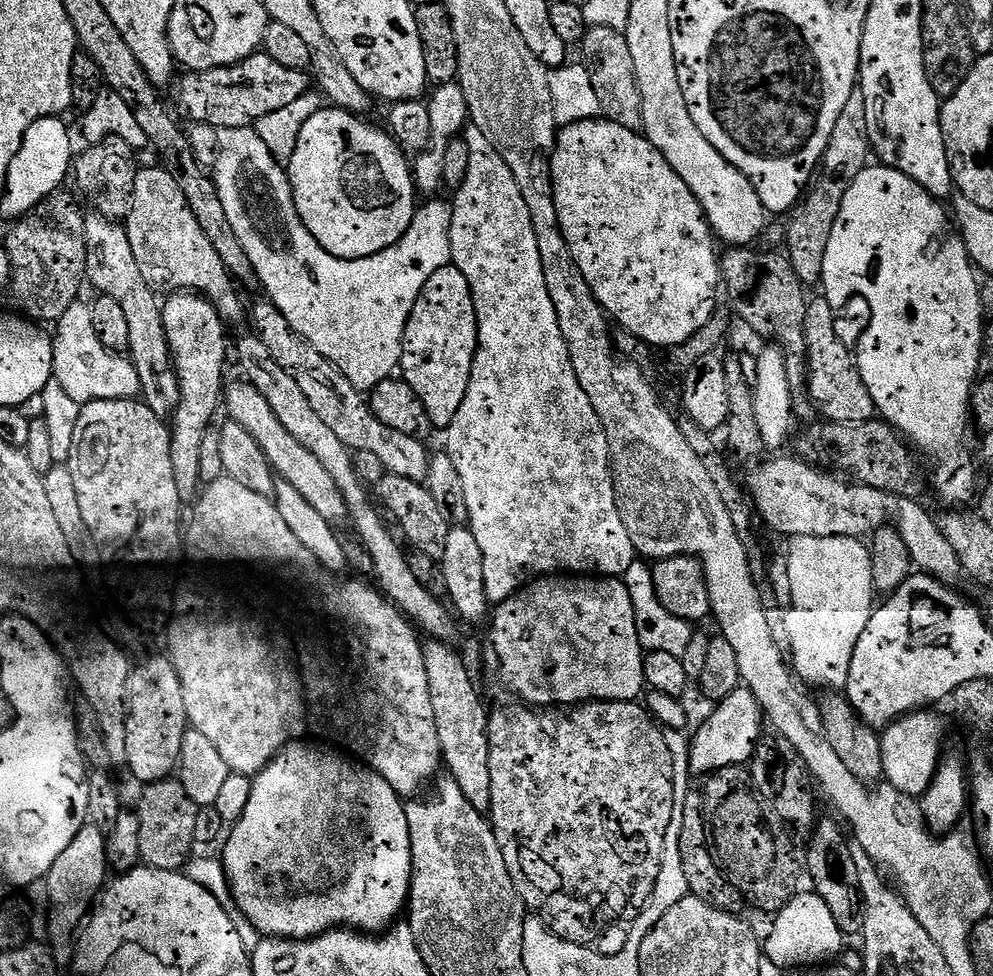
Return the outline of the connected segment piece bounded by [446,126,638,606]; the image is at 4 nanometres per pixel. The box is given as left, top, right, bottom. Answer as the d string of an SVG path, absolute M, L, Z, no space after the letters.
M468 126L462 133L462 139L470 146L470 171L466 174L466 182L455 189L451 197L452 221L450 222L450 250L452 264L462 274L466 274L466 282L470 282L470 294L474 298L476 325L478 326L478 342L474 354L474 366L470 374L470 386L466 390L466 398L462 398L462 406L458 406L458 414L454 414L454 422L446 430L448 445L446 451L454 458L454 466L458 470L458 478L462 478L463 507L468 507L468 520L474 538L478 538L478 550L482 550L484 577L486 578L486 594L489 605L502 603L526 584L549 574L595 574L600 578L620 578L630 566L637 563L638 553L634 542L630 542L630 534L626 534L626 526L622 522L622 514L618 514L618 502L614 498L614 482L612 481L612 459L608 449L608 439L604 433L598 414L594 414L594 406L590 406L590 398L586 398L586 390L582 390L582 382L578 382L578 374L574 374L574 362L570 362L570 350L566 338L562 338L562 326L558 326L558 314L554 302L550 298L550 290L546 286L546 274L542 274L542 254L538 254L538 238L534 238L534 226L530 218L530 210L522 199L522 190L518 190L518 182L514 182L514 174L510 166L502 159L502 154L494 150L494 142L482 134L482 130Z

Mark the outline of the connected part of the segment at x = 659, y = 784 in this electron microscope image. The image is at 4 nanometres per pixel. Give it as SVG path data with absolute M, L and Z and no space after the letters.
M598 700L586 704L578 704L575 706L553 706L550 708L537 708L535 706L525 706L523 703L513 703L513 708L500 708L491 713L488 717L488 741L490 742L490 778L492 779L492 806L490 809L490 819L492 829L496 832L498 842L502 846L502 858L506 858L506 866L510 870L510 874L514 878L514 886L522 894L525 904L535 915L547 924L548 929L555 935L561 936L564 940L569 940L575 944L592 946L597 943L600 936L603 935L612 925L619 925L627 916L635 917L645 909L648 904L652 891L654 890L654 881L656 879L656 871L658 863L664 863L662 848L666 839L666 828L670 826L669 817L672 816L672 795L678 787L678 773L674 768L674 758L671 756L670 746L667 745L665 729L657 724L652 713L648 711L643 703L633 702L631 700Z

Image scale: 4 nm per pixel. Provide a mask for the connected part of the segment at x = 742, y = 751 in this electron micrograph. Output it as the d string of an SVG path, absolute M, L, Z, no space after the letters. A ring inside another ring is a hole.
M747 690L737 691L735 696L729 696L715 705L716 708L708 716L708 721L692 736L689 762L691 771L711 774L722 768L734 768L747 765L755 757L756 745L761 743L765 735L766 715L764 707L758 698ZM761 735L761 736L760 736Z

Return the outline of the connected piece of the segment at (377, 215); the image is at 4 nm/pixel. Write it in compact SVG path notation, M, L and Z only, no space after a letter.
M321 108L314 118L310 118L310 122L306 122L306 126L302 126L294 158L290 158L286 165L298 218L302 218L306 230L314 234L324 249L343 260L366 258L392 248L394 242L406 234L418 207L418 193L409 157L383 127L375 128L364 120L367 119L341 108Z

